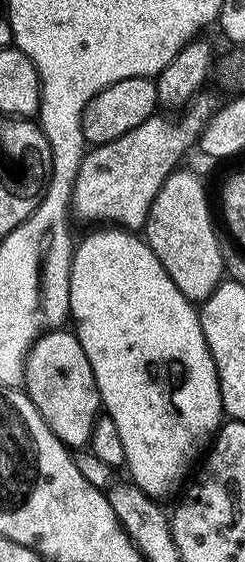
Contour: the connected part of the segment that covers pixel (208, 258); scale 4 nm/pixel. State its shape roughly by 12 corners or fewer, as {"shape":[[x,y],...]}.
{"shape":[[170,177],[143,232],[194,304],[227,275],[201,179]]}

